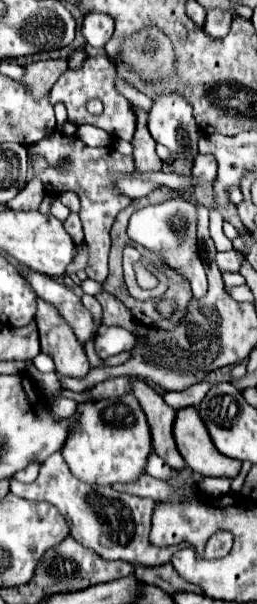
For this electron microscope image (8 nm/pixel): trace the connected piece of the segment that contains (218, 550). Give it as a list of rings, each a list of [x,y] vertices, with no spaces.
[[[217,531],[213,535],[213,543],[207,549],[207,557],[225,557],[231,551],[233,535],[229,531]]]

